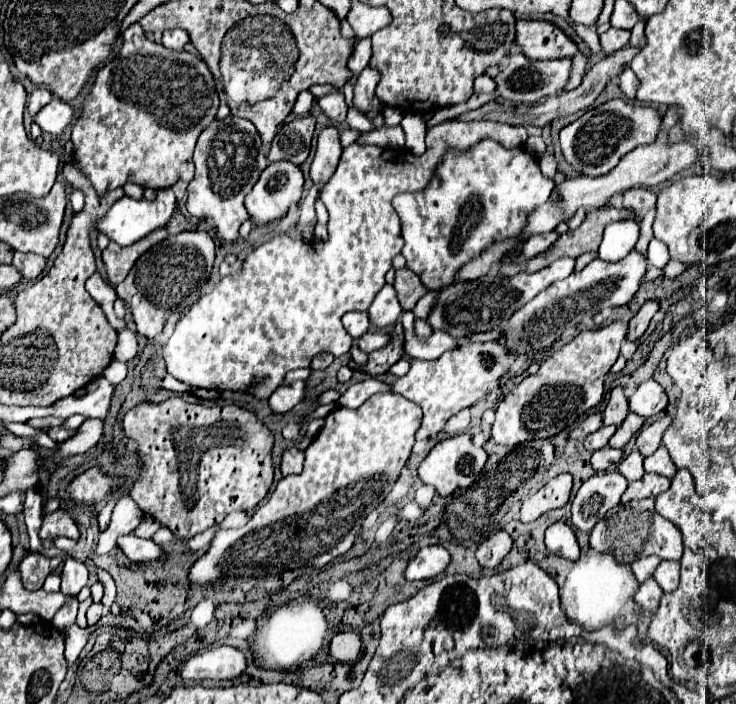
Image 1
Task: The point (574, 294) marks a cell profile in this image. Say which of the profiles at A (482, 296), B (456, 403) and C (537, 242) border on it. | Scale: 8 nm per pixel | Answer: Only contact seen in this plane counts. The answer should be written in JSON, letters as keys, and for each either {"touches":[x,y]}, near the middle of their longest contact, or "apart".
{"A":{"touches":[533,296]},"B":{"touches":[505,348]},"C":"apart"}

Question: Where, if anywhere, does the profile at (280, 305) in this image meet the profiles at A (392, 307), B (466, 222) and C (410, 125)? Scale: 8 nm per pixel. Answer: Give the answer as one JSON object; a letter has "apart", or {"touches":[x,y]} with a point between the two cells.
{"A":{"touches":[375,296]},"B":{"touches":[433,175]},"C":{"touches":[425,147]}}

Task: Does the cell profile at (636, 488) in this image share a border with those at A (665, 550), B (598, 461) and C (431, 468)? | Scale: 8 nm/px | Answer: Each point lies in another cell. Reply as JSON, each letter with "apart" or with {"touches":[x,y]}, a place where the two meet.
{"A":{"touches":[637,498]},"B":"apart","C":"apart"}

